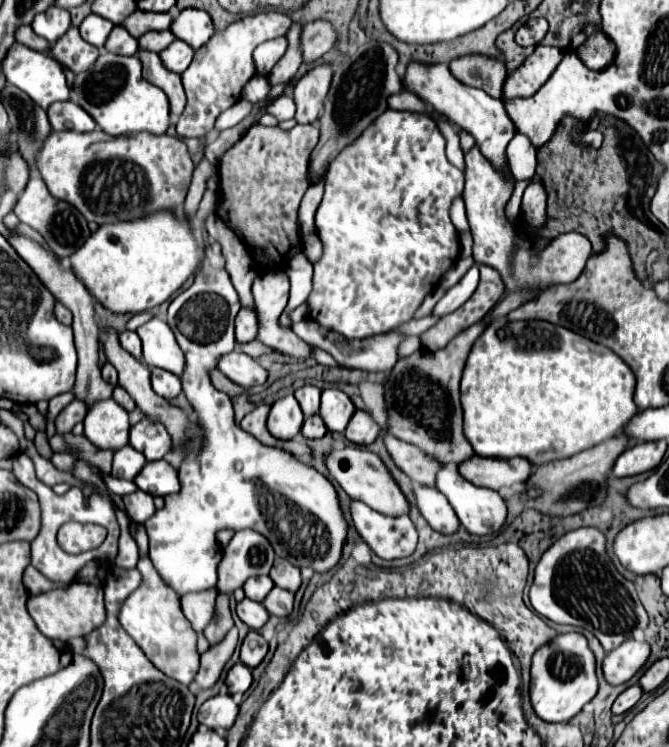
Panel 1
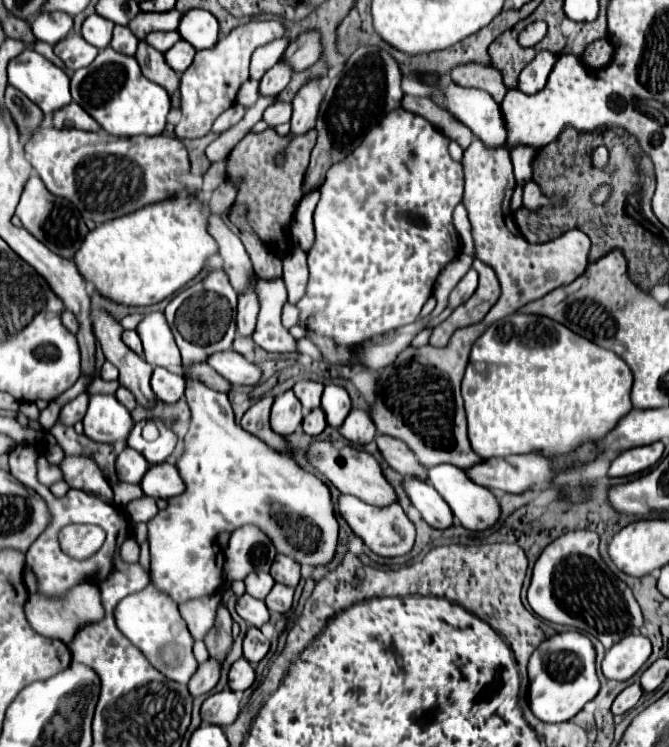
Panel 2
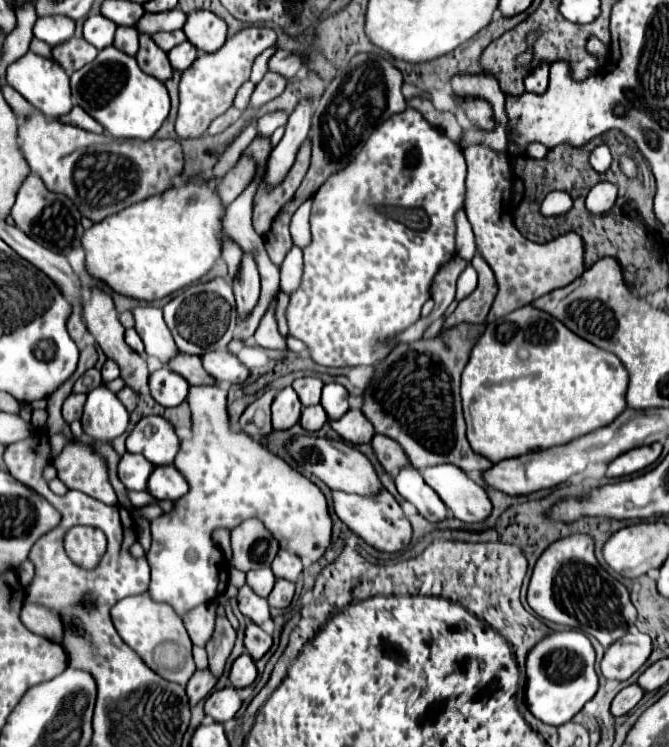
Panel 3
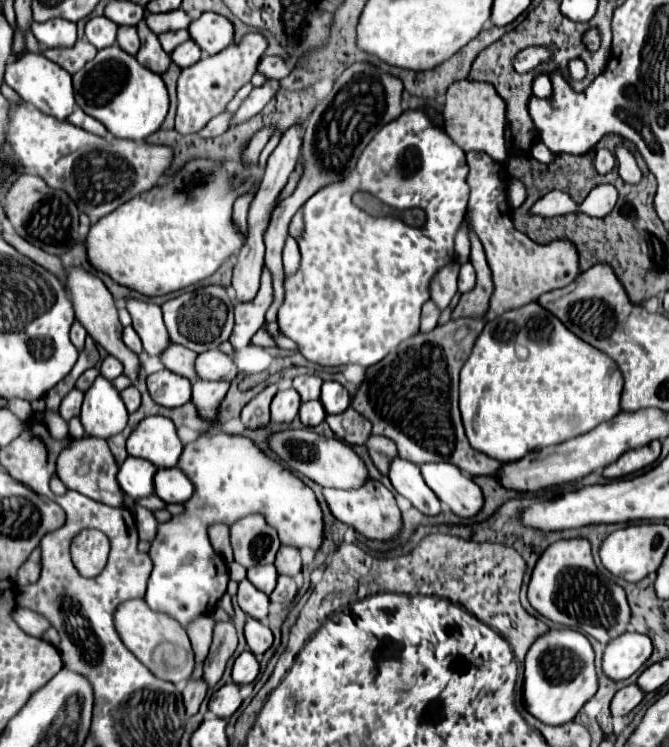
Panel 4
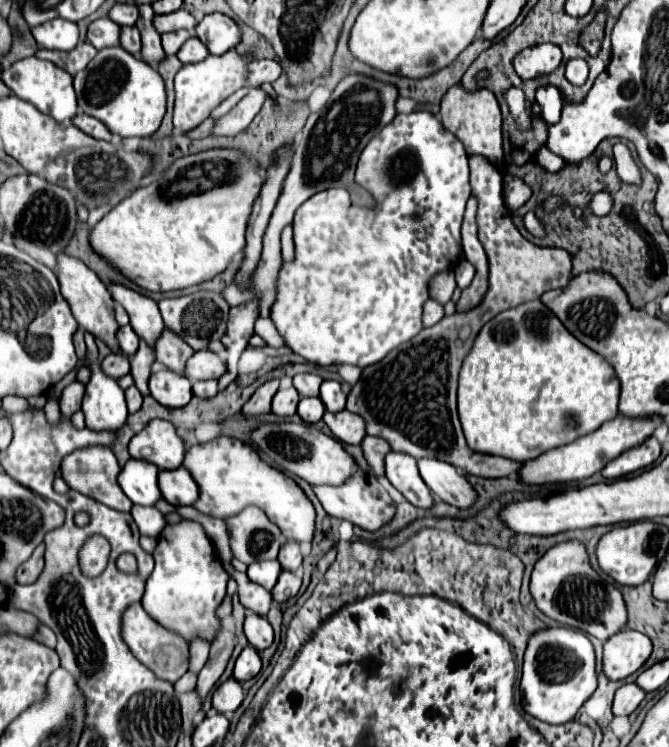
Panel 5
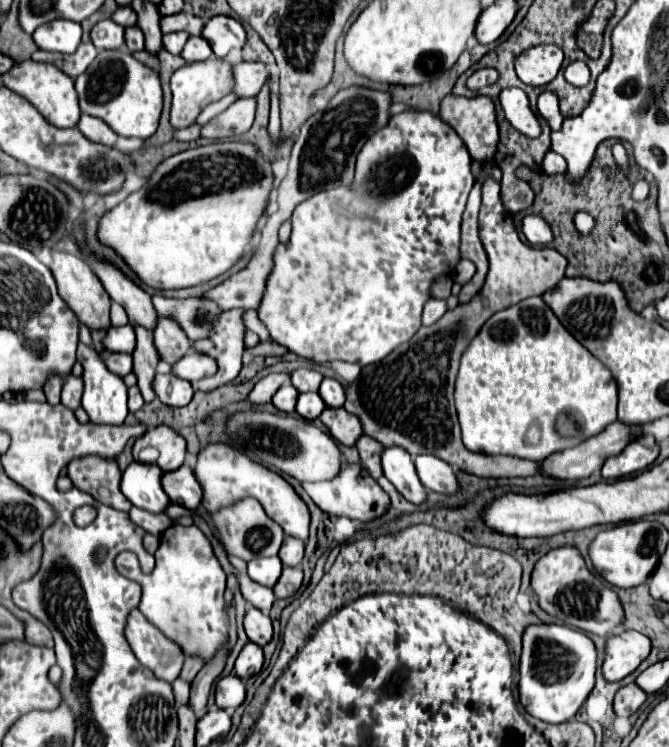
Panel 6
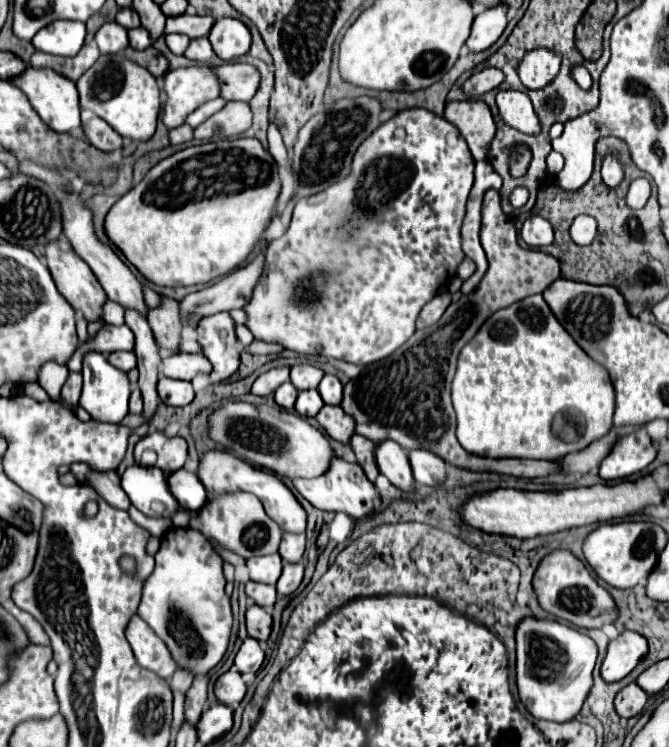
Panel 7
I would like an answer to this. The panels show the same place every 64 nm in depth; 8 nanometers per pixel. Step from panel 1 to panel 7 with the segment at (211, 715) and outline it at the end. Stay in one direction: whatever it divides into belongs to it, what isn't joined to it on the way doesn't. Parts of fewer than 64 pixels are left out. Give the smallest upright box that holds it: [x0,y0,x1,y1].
[214,666,246,706]

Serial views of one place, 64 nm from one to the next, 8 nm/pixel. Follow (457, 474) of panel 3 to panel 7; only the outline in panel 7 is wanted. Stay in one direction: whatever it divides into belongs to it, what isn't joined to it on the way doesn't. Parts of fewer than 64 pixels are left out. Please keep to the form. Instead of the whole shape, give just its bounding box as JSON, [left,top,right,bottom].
[408,448,446,486]

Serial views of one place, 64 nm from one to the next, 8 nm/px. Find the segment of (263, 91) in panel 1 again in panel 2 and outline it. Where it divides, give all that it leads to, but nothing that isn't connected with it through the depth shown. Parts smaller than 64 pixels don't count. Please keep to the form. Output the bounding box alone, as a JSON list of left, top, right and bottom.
[236,80,258,108]

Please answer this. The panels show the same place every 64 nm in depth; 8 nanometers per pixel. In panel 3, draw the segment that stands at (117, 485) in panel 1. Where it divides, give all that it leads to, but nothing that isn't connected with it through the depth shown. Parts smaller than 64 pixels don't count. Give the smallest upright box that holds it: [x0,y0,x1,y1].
[130,492,154,508]

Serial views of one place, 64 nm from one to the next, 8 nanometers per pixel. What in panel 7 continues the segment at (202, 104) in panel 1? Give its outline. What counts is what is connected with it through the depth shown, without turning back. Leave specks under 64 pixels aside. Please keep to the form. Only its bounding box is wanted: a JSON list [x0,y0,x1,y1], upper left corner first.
[162,66,218,128]

